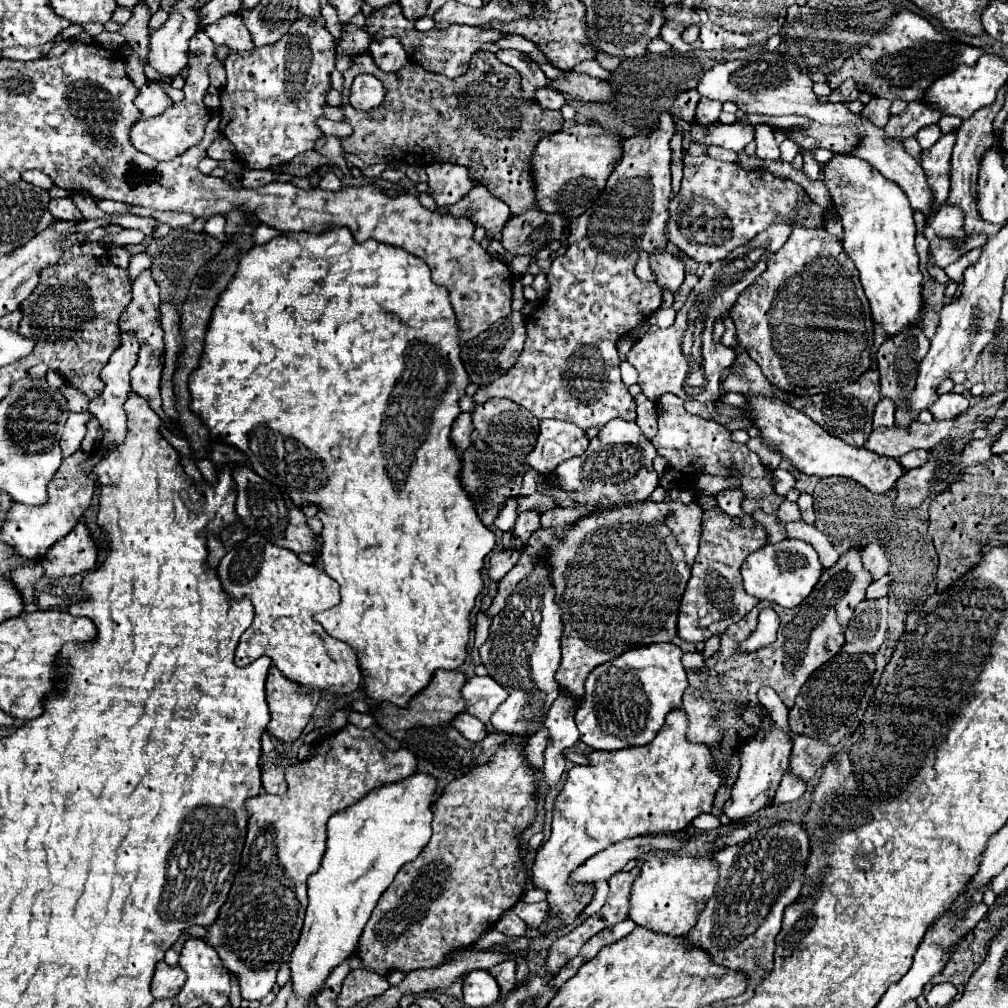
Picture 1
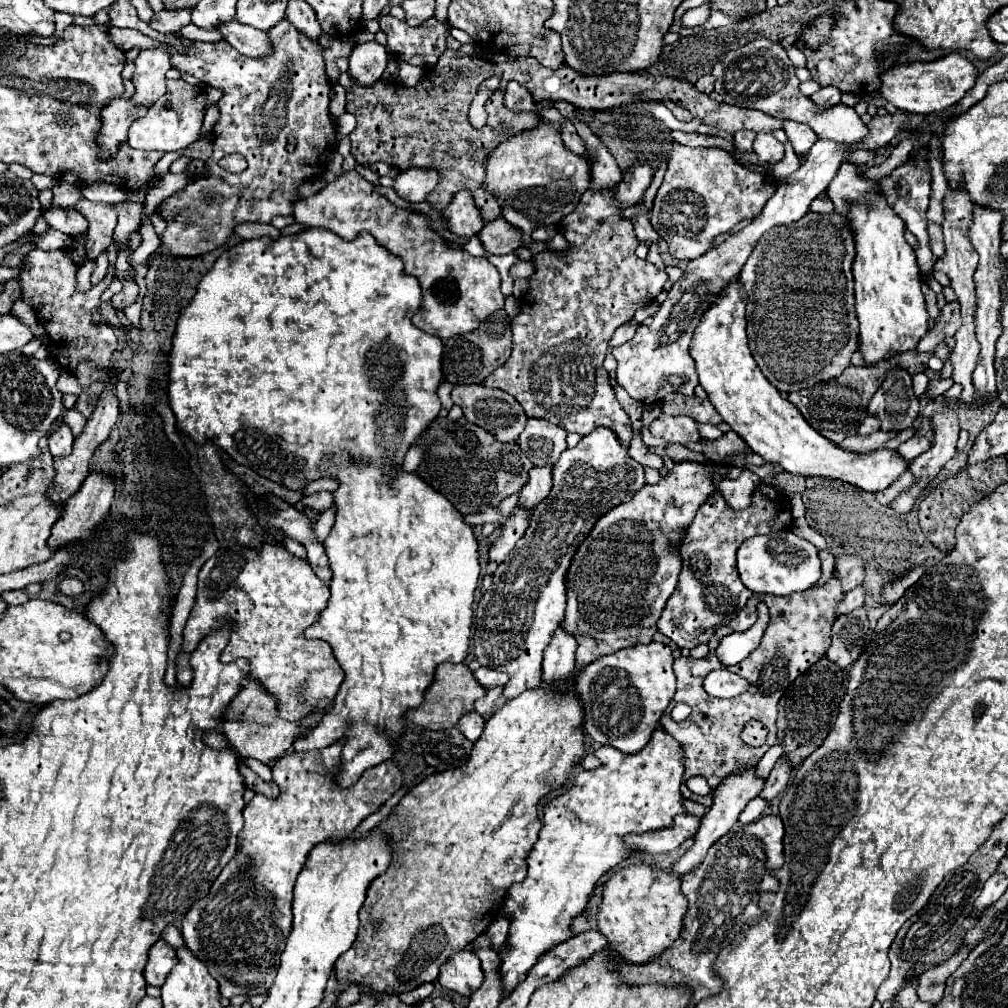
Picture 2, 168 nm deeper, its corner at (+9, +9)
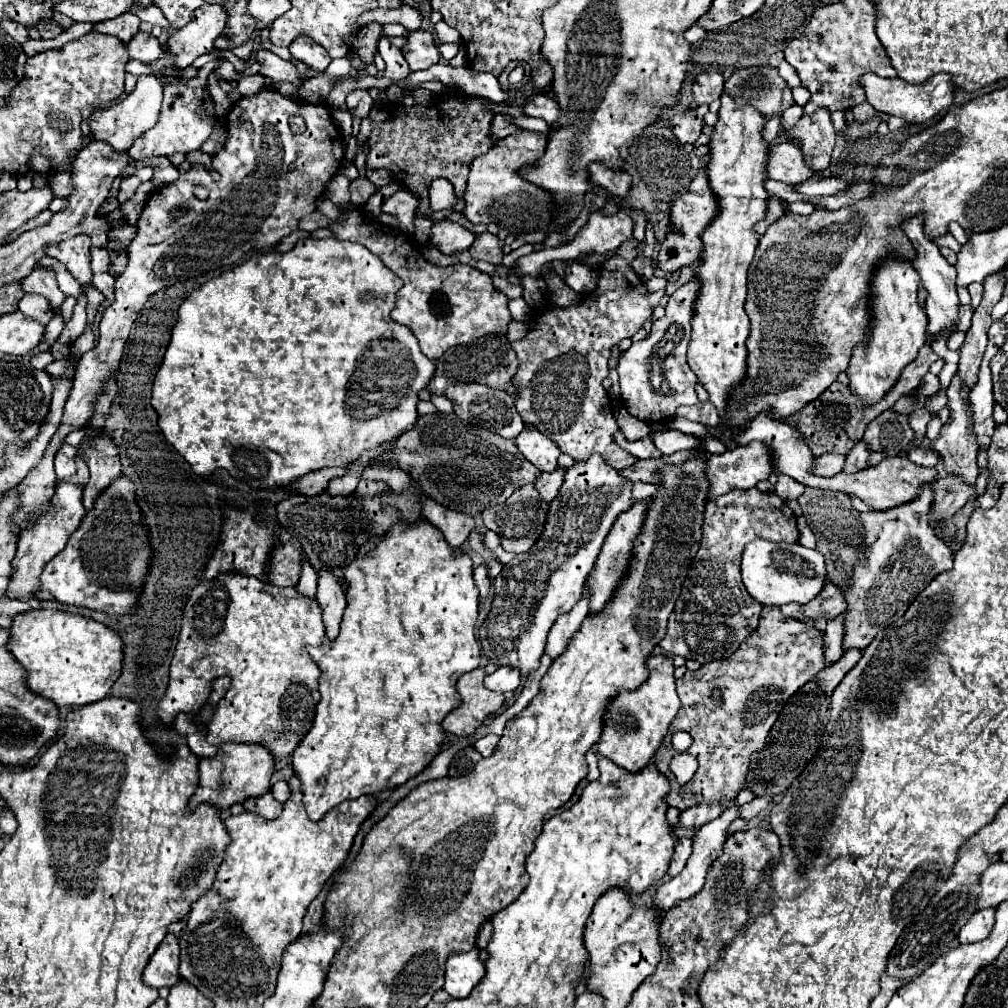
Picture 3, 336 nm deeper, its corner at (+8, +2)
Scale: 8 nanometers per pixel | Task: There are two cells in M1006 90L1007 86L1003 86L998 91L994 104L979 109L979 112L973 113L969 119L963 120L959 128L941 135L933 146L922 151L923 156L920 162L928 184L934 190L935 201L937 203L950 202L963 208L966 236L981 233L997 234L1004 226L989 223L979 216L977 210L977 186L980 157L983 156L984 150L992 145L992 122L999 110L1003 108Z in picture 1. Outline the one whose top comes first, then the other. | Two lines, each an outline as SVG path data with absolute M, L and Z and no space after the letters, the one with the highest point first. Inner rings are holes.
M1003 86L1001 90L998 91L998 96L996 96L994 104L987 105L986 108L979 109L979 112L973 113L969 119L963 120L963 123L961 123L958 128L955 148L951 156L950 193L947 202L959 205L959 207L963 208L966 236L981 233L988 235L997 234L1004 226L989 223L979 216L977 210L977 186L980 157L983 156L984 150L992 145L992 122L997 113L999 113L999 110L1003 108L1006 90L1007 86Z
M958 128L941 135L933 146L922 151L920 162L937 203L947 202L950 193L951 156L957 133Z

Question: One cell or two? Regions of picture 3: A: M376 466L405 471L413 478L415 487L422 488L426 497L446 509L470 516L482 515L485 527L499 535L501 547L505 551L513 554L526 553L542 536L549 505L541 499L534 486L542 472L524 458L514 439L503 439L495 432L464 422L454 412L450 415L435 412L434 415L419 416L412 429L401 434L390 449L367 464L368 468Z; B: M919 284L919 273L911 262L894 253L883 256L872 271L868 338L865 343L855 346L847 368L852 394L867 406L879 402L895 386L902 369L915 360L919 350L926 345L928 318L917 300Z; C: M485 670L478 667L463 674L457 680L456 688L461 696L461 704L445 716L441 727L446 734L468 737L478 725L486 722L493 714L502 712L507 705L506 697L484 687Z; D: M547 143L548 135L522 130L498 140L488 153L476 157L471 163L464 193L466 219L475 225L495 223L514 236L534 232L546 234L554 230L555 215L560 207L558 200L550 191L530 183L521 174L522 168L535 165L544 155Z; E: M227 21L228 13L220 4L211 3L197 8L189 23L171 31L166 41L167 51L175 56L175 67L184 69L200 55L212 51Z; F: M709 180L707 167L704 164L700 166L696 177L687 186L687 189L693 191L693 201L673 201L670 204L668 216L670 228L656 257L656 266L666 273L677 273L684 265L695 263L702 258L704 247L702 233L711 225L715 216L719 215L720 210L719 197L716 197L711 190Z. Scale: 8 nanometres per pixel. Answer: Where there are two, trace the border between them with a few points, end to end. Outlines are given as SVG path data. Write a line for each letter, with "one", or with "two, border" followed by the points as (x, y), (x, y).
A: two, border (533, 484), (527, 483), (519, 486), (504, 502), (494, 507), (488, 507), (482, 514)
B: one
C: one
D: one
E: one
F: one

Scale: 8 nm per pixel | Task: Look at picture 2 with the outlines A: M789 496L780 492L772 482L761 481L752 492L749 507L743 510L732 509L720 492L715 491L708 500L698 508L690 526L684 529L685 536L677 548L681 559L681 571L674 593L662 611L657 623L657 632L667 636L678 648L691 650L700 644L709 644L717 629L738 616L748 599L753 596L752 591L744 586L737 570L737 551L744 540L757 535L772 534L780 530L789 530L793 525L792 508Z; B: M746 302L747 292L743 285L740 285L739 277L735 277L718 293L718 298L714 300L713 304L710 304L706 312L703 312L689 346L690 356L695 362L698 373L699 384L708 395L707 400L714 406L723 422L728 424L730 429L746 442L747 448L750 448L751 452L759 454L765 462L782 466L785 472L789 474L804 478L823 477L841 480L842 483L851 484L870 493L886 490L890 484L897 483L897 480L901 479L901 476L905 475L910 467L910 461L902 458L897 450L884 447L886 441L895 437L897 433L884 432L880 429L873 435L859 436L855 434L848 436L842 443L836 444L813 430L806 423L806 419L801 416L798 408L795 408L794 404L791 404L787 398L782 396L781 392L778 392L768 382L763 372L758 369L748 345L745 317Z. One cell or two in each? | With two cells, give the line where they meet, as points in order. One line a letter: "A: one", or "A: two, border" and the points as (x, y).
A: one
B: two, border (837, 444), (838, 447), (858, 453), (872, 451), (880, 446), (883, 447)

